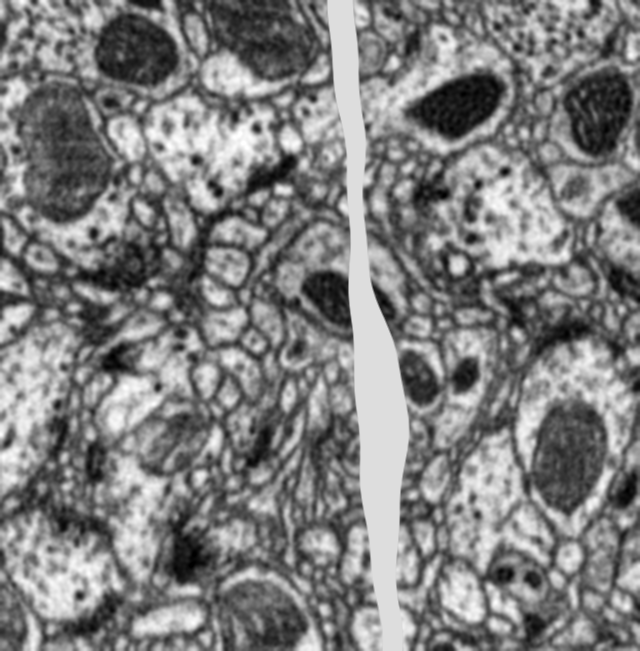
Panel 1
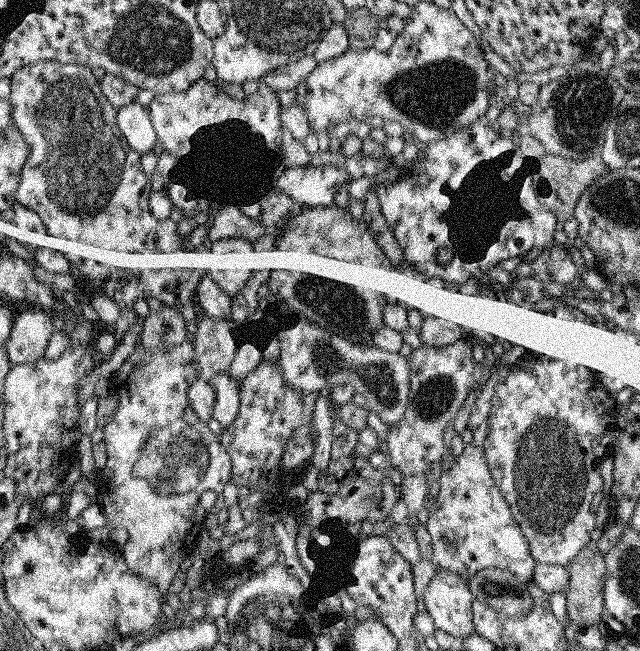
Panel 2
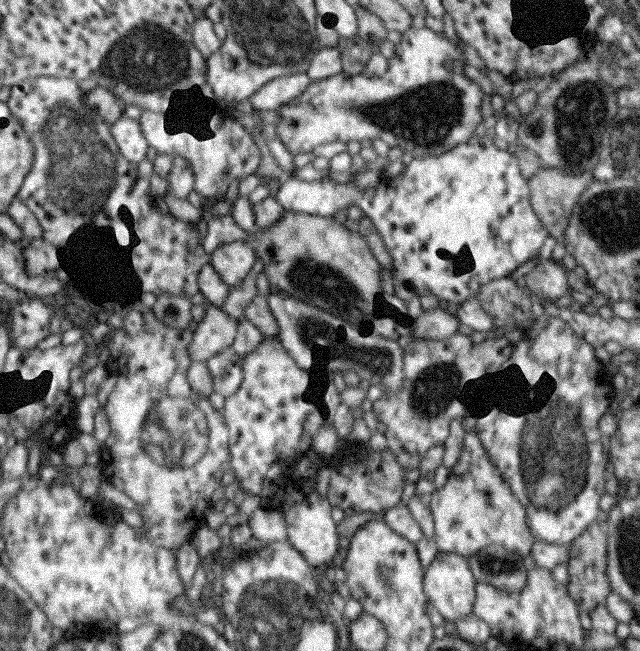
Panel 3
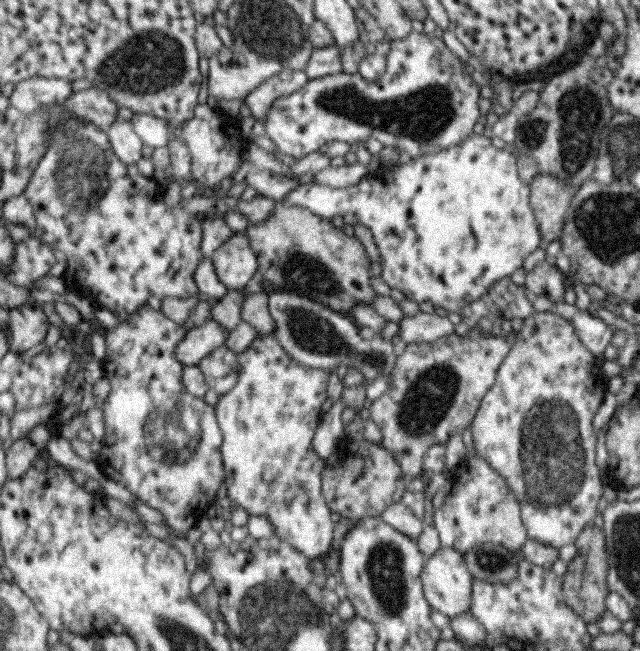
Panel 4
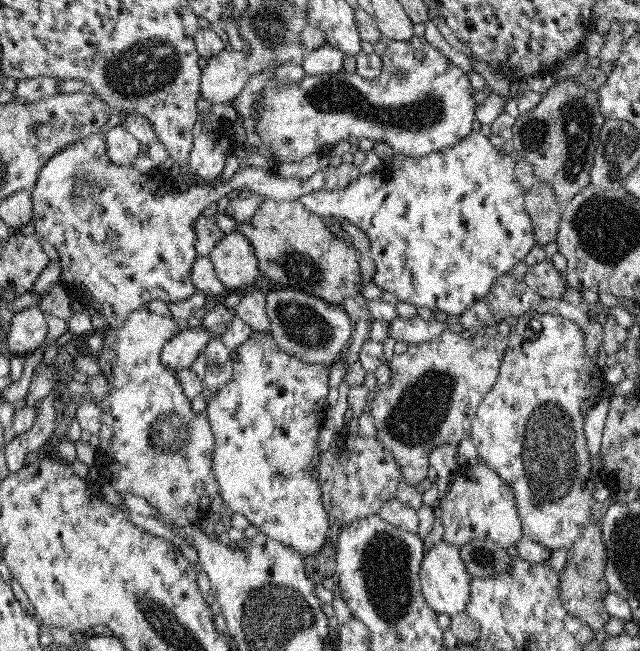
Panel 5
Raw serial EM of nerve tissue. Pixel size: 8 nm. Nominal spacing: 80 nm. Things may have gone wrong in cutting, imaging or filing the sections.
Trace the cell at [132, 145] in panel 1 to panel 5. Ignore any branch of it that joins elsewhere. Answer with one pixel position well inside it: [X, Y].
[123, 148]

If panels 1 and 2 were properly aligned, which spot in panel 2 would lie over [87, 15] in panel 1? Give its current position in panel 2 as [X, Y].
[101, 1]

